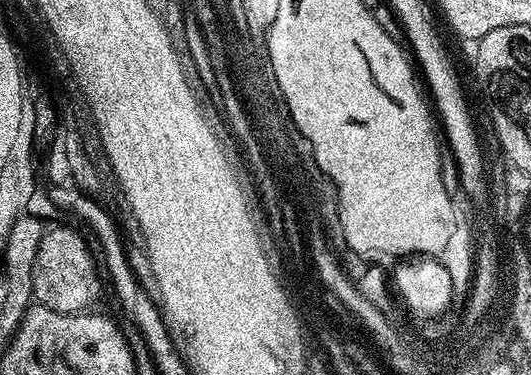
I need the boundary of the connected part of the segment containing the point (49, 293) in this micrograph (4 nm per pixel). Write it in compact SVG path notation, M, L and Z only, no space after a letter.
M73 227L42 230L33 258L33 299L40 306L75 315L92 308L89 306L100 297L103 275L94 252L91 247L89 252L89 247L85 244L86 236L82 235Z

